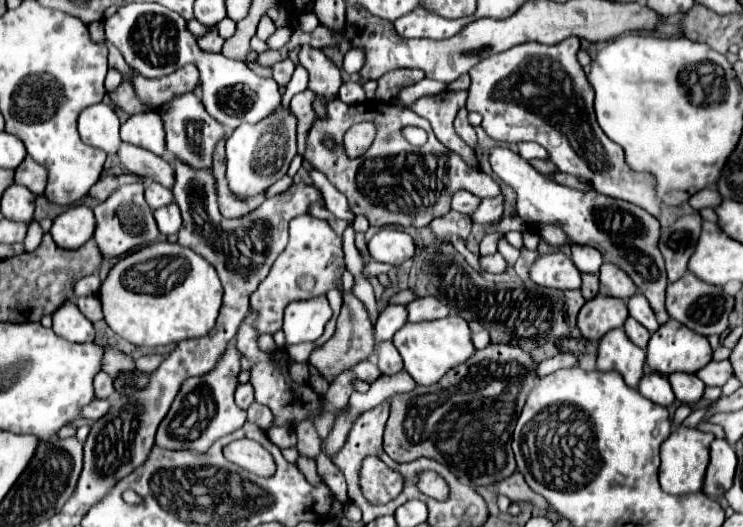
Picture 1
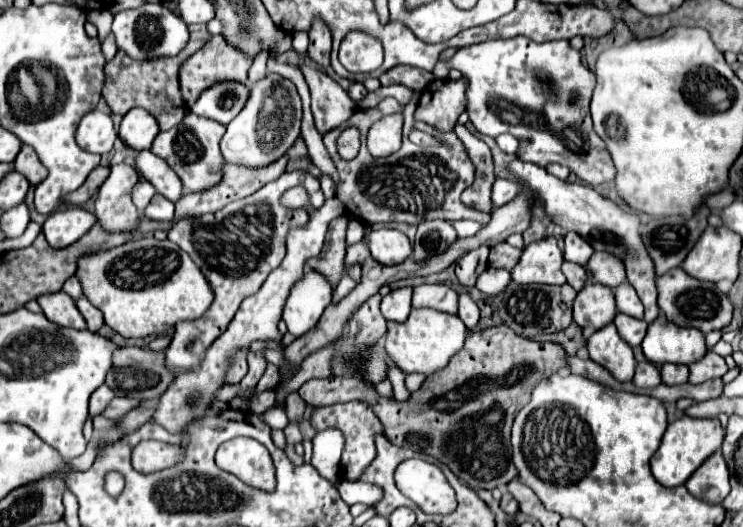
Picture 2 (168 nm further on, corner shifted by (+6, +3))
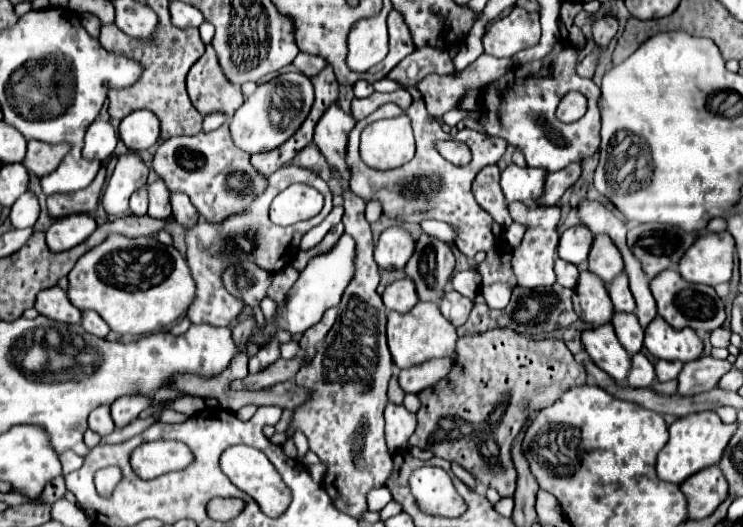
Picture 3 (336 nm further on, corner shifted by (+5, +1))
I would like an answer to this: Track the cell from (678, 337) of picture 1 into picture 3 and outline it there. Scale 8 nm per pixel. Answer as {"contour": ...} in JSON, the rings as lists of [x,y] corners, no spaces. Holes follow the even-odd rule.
{"contour":[[[657,315],[653,323],[645,327],[645,347],[655,359],[687,363],[701,355],[703,341],[695,331],[689,331],[689,327],[677,331]]]}

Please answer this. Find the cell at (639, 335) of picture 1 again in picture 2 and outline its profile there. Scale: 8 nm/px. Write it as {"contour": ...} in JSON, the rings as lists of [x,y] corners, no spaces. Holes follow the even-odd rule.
{"contour":[[[618,313],[618,315],[616,315],[614,325],[618,327],[620,337],[622,337],[628,345],[632,345],[632,347],[636,347],[636,345],[642,343],[642,339],[644,339],[644,335],[646,335],[646,327],[648,327],[646,321],[634,319],[634,317],[624,315],[624,313]]]}

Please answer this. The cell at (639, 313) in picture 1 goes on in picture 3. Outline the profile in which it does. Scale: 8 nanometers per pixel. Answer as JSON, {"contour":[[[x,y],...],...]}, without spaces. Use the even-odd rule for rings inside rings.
{"contour":[[[625,273],[617,275],[617,279],[613,279],[613,283],[607,283],[607,291],[609,291],[609,297],[613,301],[615,311],[623,311],[623,313],[635,311],[635,299],[629,291],[629,281],[627,281]]]}

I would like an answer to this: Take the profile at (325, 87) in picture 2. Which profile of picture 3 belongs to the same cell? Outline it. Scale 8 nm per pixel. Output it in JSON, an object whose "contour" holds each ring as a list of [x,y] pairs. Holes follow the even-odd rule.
{"contour":[[[331,105],[315,127],[315,145],[325,155],[327,163],[341,173],[341,179],[349,181],[349,167],[345,163],[345,145],[349,131],[355,127],[355,119],[343,113],[337,105]]]}

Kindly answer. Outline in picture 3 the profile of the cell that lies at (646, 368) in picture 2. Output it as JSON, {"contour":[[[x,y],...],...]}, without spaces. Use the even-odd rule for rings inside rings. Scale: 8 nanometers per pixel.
{"contour":[[[637,353],[631,357],[631,371],[627,375],[627,385],[629,387],[649,387],[655,381],[655,371],[651,361],[643,355]]]}

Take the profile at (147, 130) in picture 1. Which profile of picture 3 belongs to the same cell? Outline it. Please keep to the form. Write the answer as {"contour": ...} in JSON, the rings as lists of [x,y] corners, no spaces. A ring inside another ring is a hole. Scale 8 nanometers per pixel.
{"contour":[[[133,111],[119,125],[119,137],[131,151],[143,151],[157,143],[159,123],[151,111]]]}

